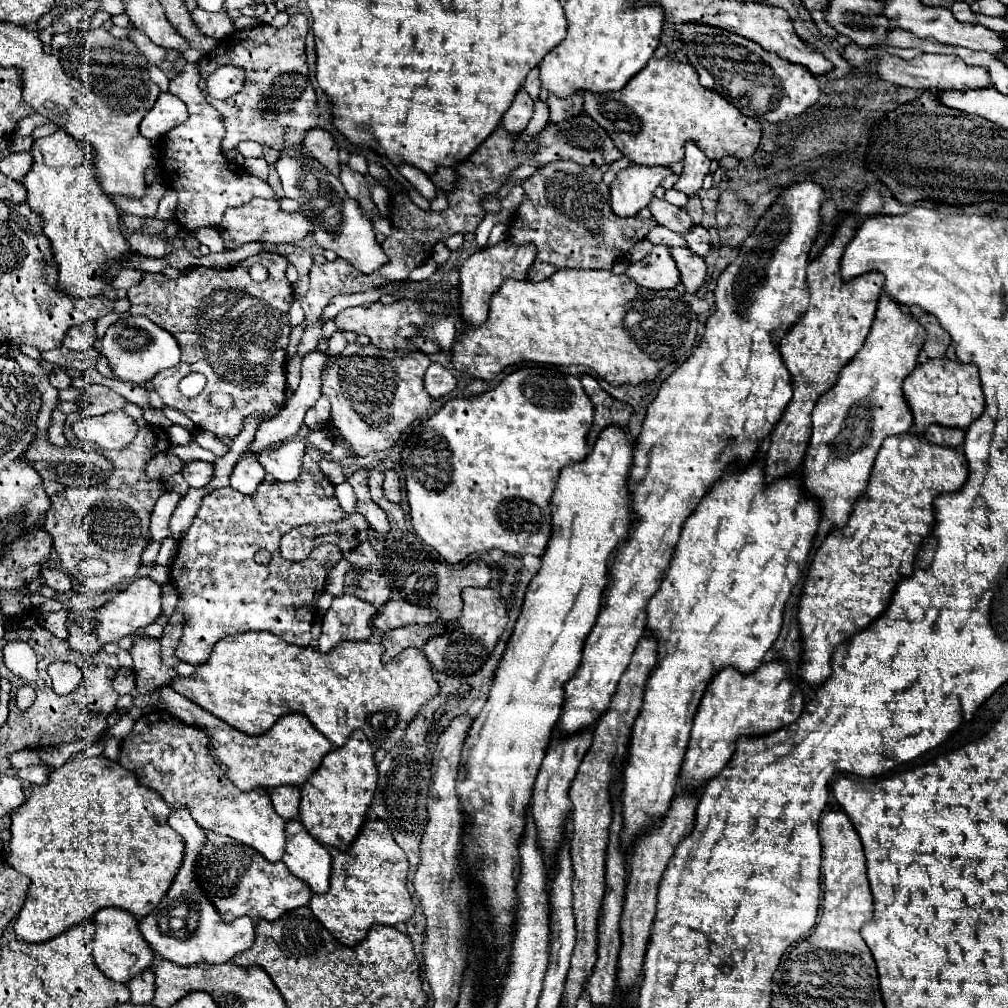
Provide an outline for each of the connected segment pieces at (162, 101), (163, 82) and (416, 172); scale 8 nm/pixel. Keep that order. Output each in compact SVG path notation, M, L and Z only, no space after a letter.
M160 93L154 107L140 123L140 133L148 139L164 137L172 127L184 123L188 117L184 101L174 97L172 93Z
M149 65L147 73L150 79L159 86L161 92L168 91L170 80L159 67Z
M402 163L402 165L398 167L398 171L400 171L402 177L406 177L406 179L420 191L420 195L424 195L424 197L430 199L430 201L436 197L436 187L434 187L434 183L428 179L426 173L420 173L420 169L414 169L414 167L406 165L406 163Z

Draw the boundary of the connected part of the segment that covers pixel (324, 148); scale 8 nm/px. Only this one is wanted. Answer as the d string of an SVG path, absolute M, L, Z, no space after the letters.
M314 127L306 131L304 137L304 147L312 153L314 159L318 159L322 165L326 165L326 169L330 169L330 173L338 175L338 149L336 149L336 141L332 137L330 131Z

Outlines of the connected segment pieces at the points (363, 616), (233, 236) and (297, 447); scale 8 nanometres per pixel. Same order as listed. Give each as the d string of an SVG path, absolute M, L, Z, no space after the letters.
M354 595L336 597L322 617L322 635L318 639L318 649L326 653L340 641L368 639L372 635L370 621L374 615L376 609L368 601L360 601Z
M254 199L242 207L232 207L224 213L218 231L224 239L226 249L238 249L244 243L298 243L310 231L310 221L302 213L286 213L280 209L276 199Z
M294 437L276 449L264 449L258 453L258 461L264 471L274 475L278 481L294 481L300 473L304 449L306 441Z

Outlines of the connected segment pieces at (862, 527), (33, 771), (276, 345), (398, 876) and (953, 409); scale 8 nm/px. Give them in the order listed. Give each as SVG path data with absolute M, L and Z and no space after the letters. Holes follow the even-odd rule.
M902 433L884 439L862 501L854 505L846 527L834 527L826 535L808 569L798 609L798 621L804 641L804 663L800 675L804 681L812 685L824 683L832 673L834 649L848 641L850 635L866 629L876 617L886 611L898 581L914 573L918 551L924 539L934 529L934 499L940 493L958 491L966 483L966 477L968 465L960 449L946 449L942 445L922 443L922 437L916 433Z
M30 765L30 767L22 769L22 771L18 771L18 777L24 779L24 781L28 781L28 783L42 785L42 783L48 781L48 773L50 773L50 769L44 767L44 765L34 765L34 767Z
M260 253L228 269L194 267L182 271L176 281L156 273L144 273L140 283L128 289L128 315L148 317L170 331L182 349L182 361L174 369L160 371L154 377L154 391L162 397L164 405L184 413L198 429L212 431L224 445L230 445L242 431L244 417L254 413L268 415L284 401L284 363L290 335L288 309L292 303L292 287L284 275L286 267L288 261L282 255ZM254 263L262 263L268 269L270 277L264 283L254 283L250 279L248 269ZM240 285L246 285L246 289ZM222 289L234 289L234 295L230 293L228 297L228 311L222 309ZM192 371L206 375L206 387L202 395L186 399L178 391L178 381ZM212 393L228 393L234 399L232 409L220 411L212 407Z
M376 819L366 821L362 831L358 833L356 841L350 843L350 849L330 849L332 855L332 877L330 877L330 889L322 895L312 895L310 909L316 915L316 919L334 935L342 945L354 947L358 945L370 925L382 923L382 925L396 925L400 921L408 921L416 905L412 903L412 897L406 887L408 877L408 857L406 853L396 845L390 827Z
M948 357L928 359L926 363L918 365L904 379L904 395L914 413L916 433L924 433L926 425L932 423L968 429L968 425L984 411L984 395L980 389L978 367L974 363L960 363Z

